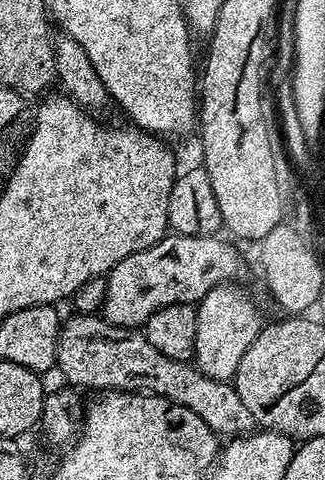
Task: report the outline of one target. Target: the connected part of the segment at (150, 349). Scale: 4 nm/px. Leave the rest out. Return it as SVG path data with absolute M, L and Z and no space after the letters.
M73 314L70 320L62 323L55 368L78 389L97 388L165 396L199 414L209 429L221 438L244 436L255 428L251 410L243 406L243 398L239 398L232 383L205 377L192 363L159 354L159 350L147 342L144 331L120 328L97 314Z

